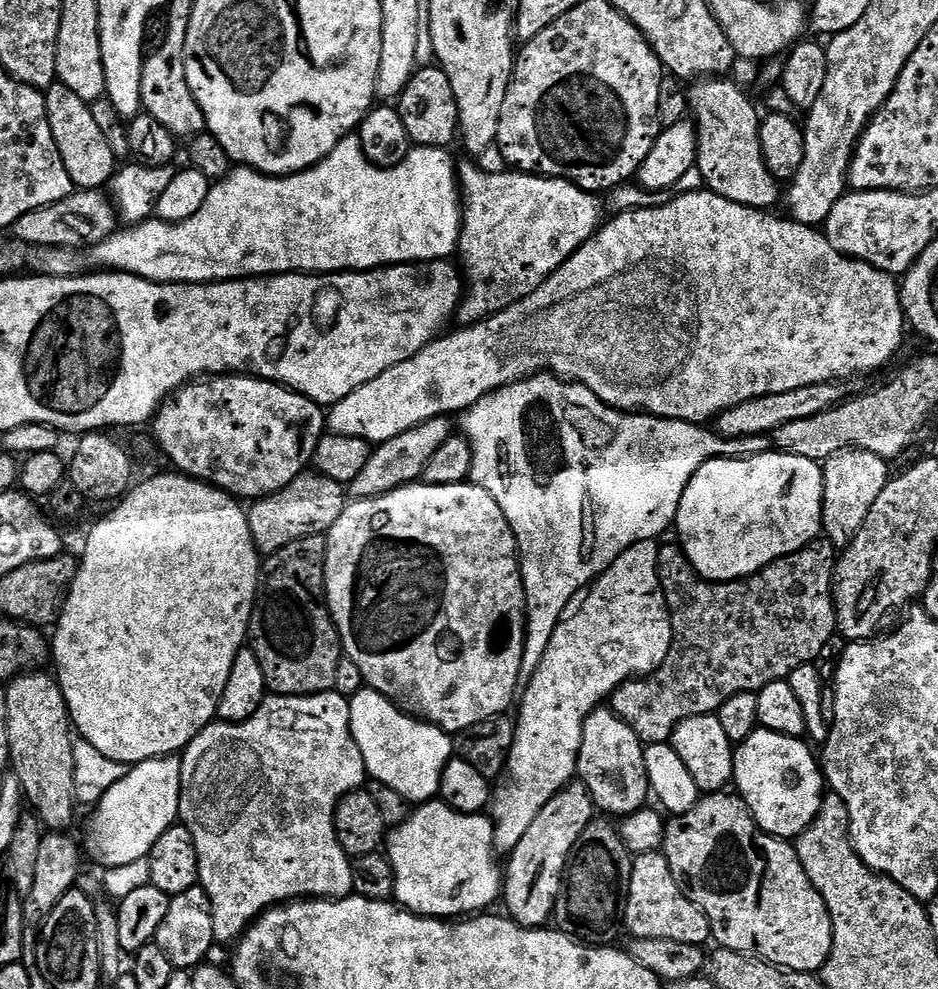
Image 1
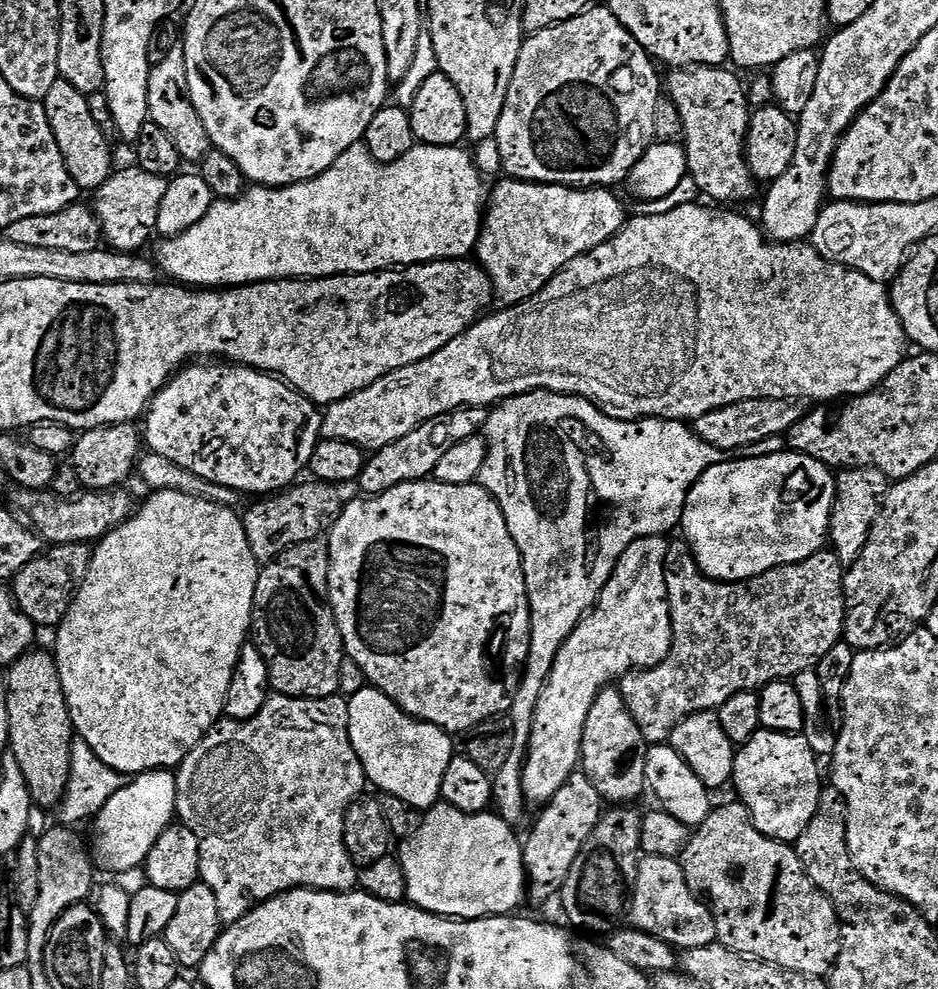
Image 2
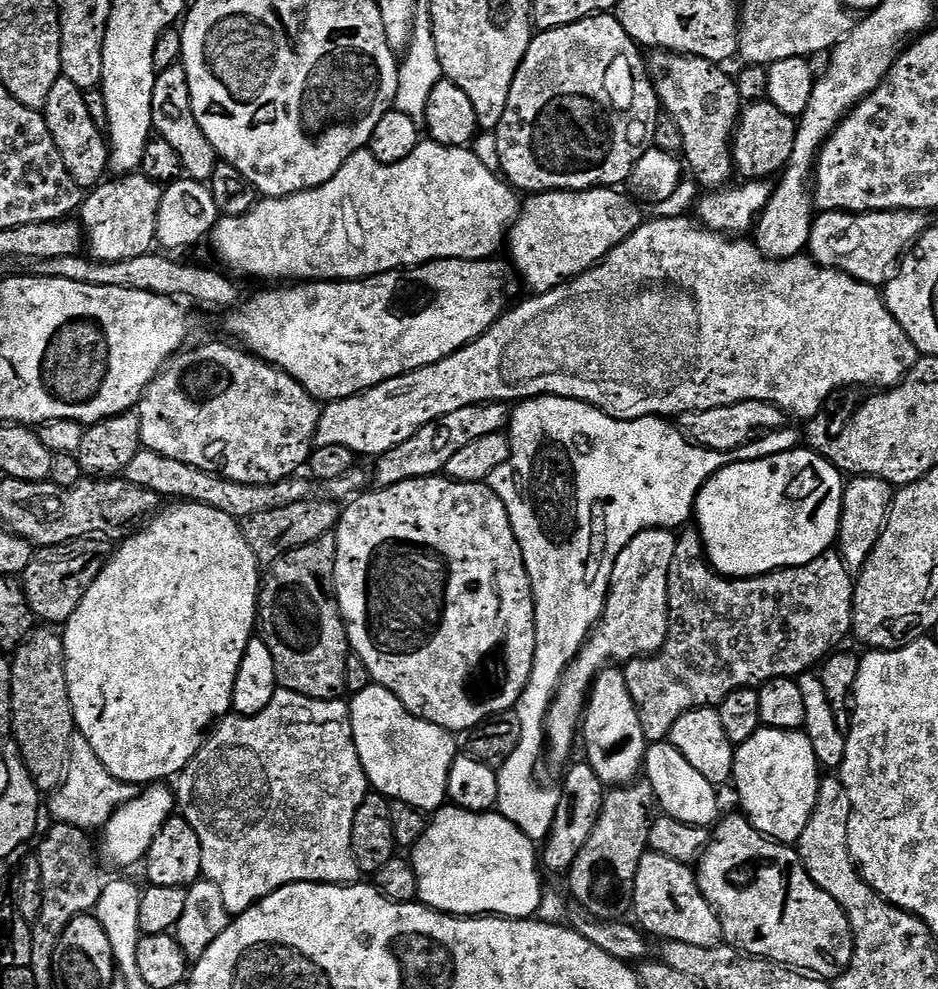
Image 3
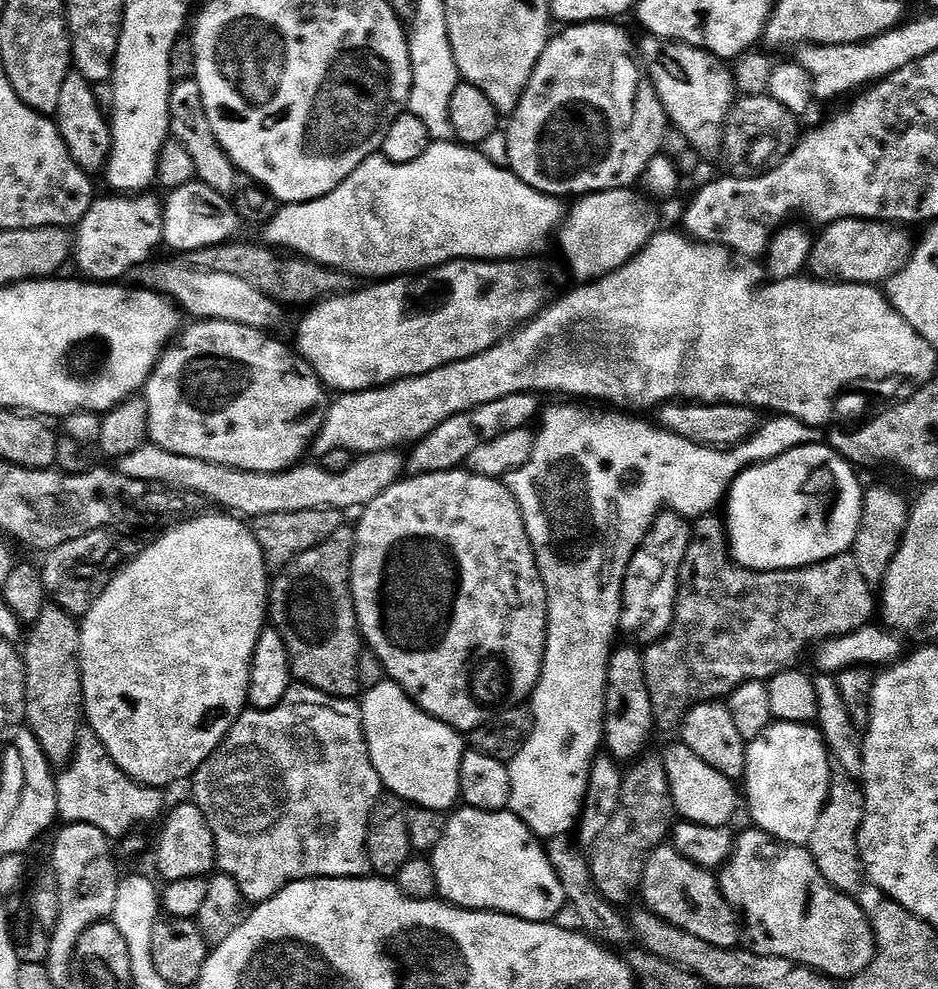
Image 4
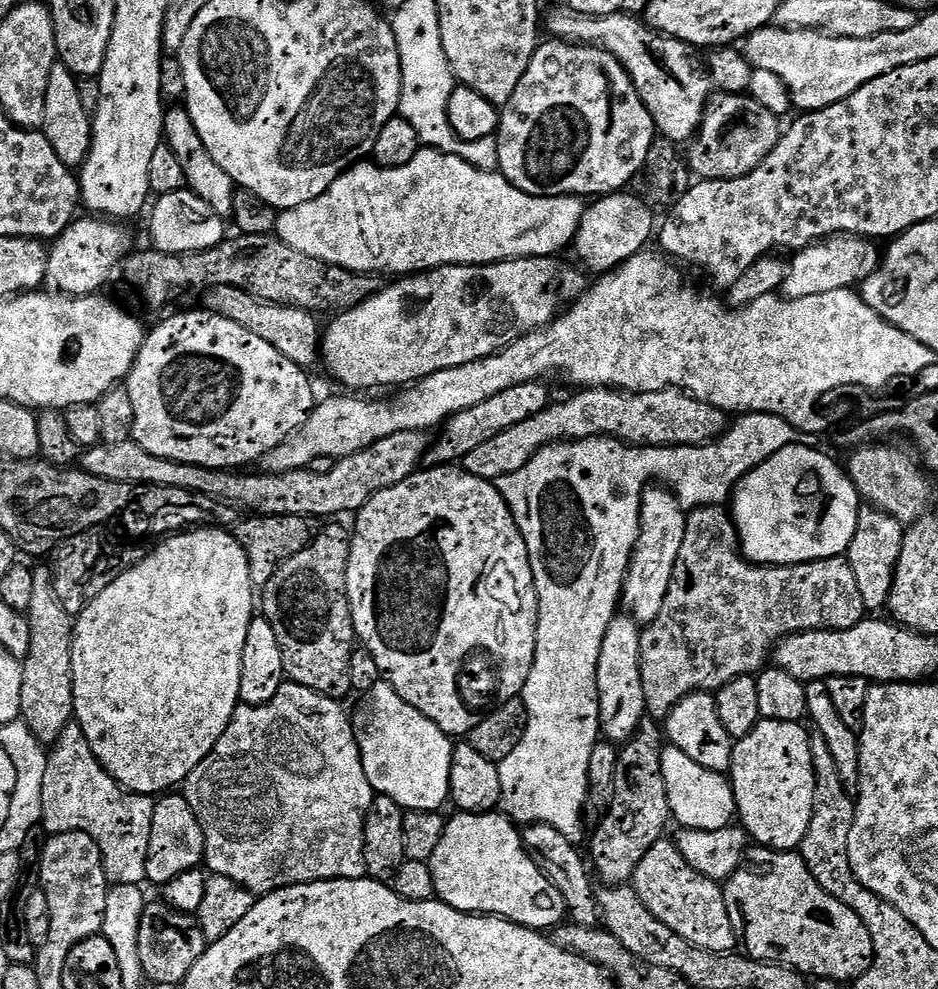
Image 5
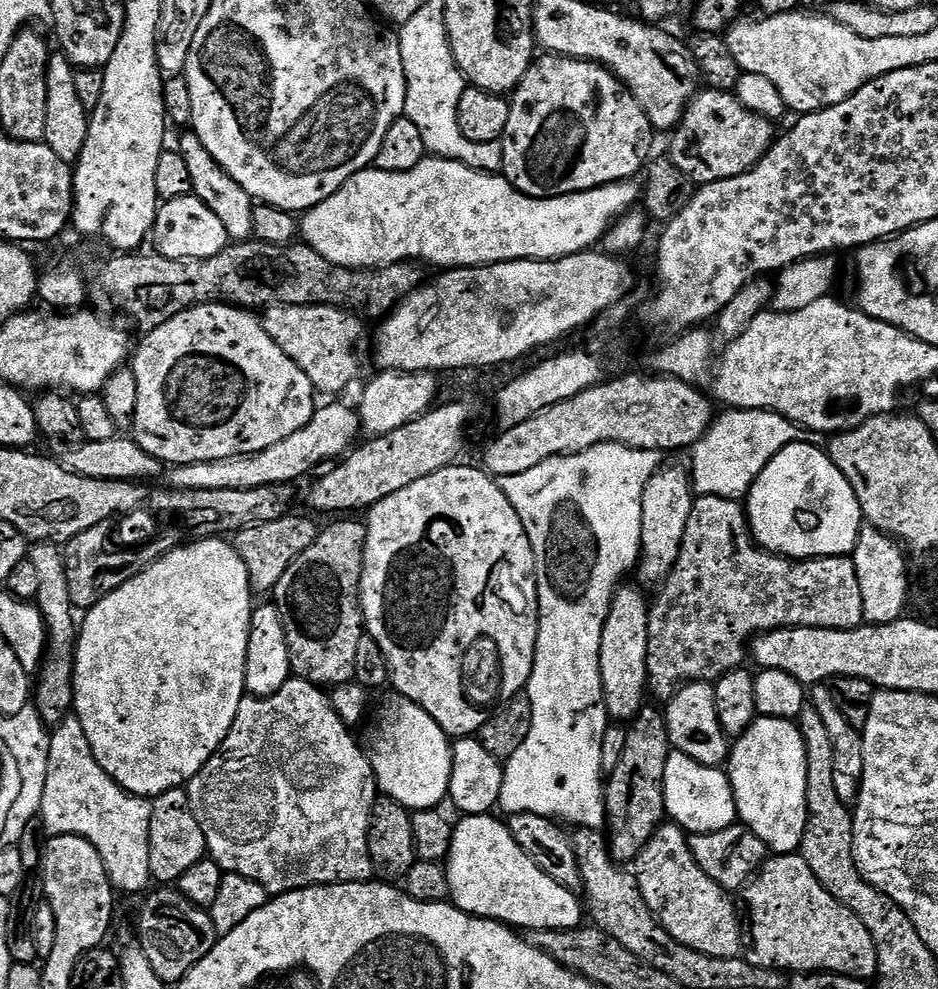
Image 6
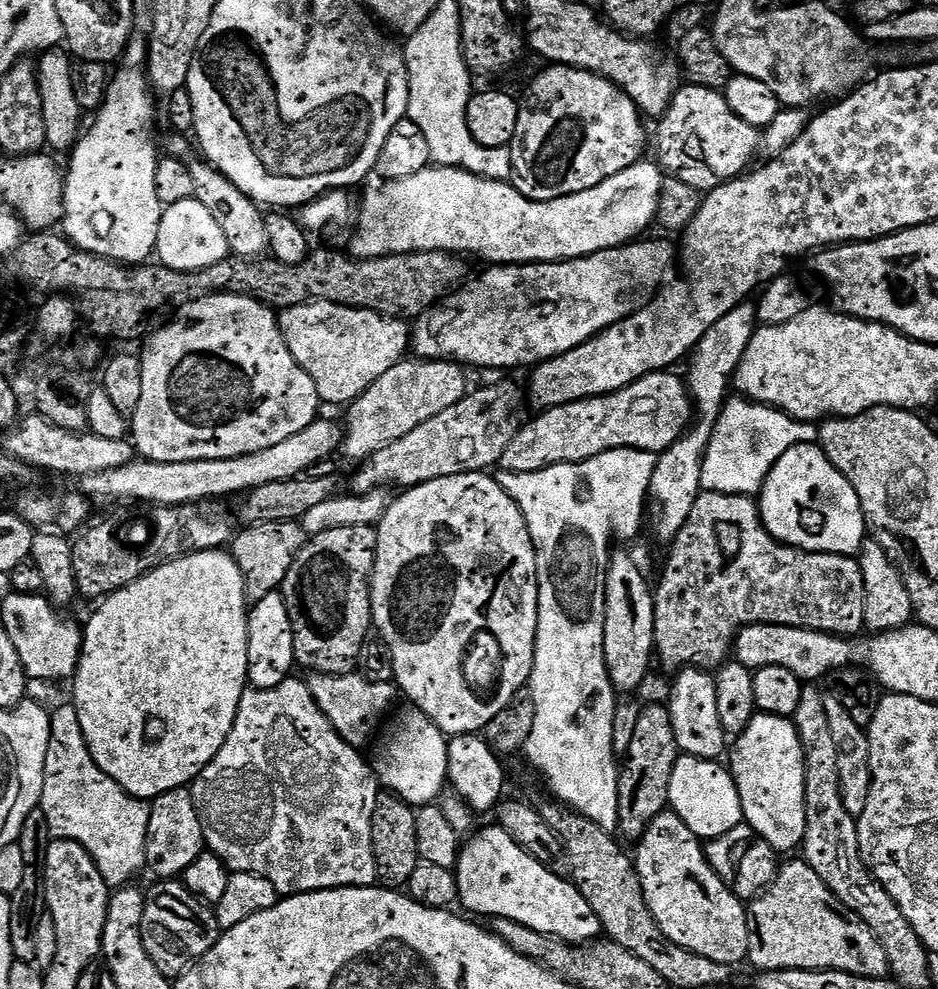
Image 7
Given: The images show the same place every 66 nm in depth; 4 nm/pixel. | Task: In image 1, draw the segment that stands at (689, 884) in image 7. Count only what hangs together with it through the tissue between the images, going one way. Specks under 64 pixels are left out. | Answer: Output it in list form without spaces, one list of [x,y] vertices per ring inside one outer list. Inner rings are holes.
[[[663,851],[642,854],[633,859],[628,900],[624,904],[623,927],[627,931],[629,928],[633,932],[631,935],[638,940],[662,938],[670,942],[686,942],[701,946],[707,945],[712,935],[712,927],[708,925],[708,919],[702,914],[702,910],[698,910],[698,906],[694,906],[694,902],[690,902],[690,898],[686,898],[686,894],[682,894],[678,882],[674,882],[674,874],[670,874],[670,866],[666,862]]]

